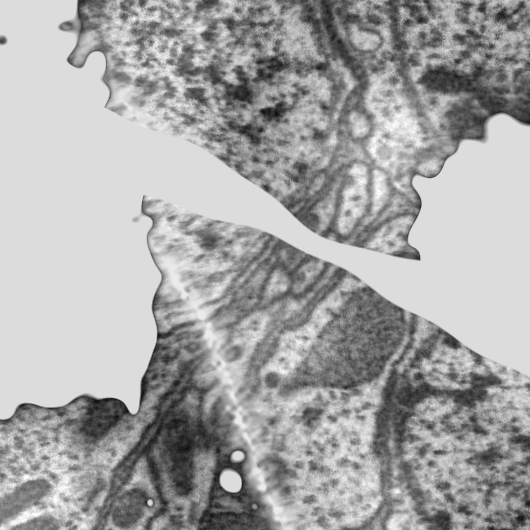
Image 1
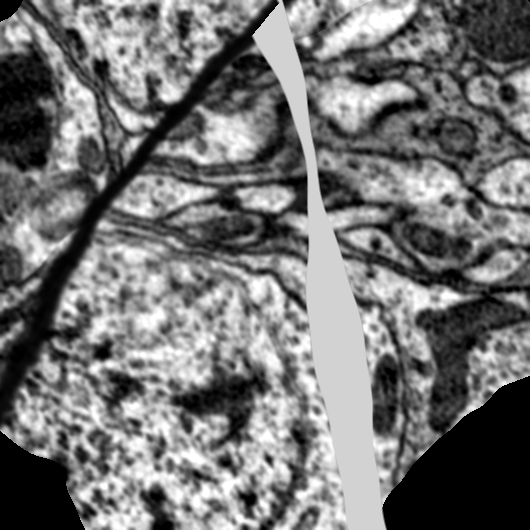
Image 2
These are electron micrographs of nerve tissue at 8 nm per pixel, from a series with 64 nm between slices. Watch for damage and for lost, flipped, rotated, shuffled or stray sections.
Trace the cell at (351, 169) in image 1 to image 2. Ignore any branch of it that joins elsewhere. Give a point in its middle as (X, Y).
(150, 197)

